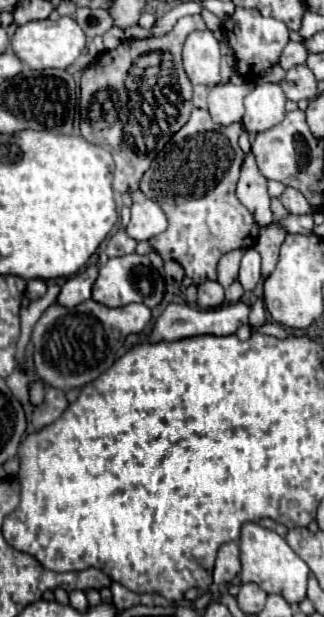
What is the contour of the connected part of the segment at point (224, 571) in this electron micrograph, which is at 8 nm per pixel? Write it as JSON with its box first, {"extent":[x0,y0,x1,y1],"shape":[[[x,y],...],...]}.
{"extent":[214,541,240,583],"shape":[[[236,541],[224,543],[216,557],[214,567],[214,583],[230,583],[240,573],[240,547]]]}

